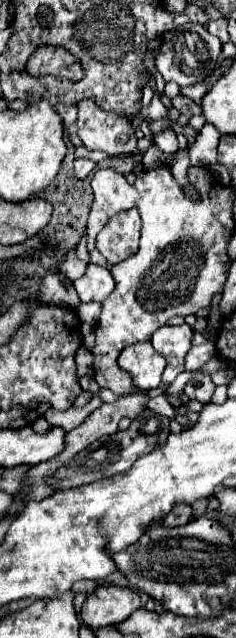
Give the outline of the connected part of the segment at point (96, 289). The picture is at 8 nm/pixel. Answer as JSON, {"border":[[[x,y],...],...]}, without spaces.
{"border":[[[87,265],[85,275],[73,281],[73,285],[81,301],[105,301],[111,295],[115,281],[107,267]]]}

